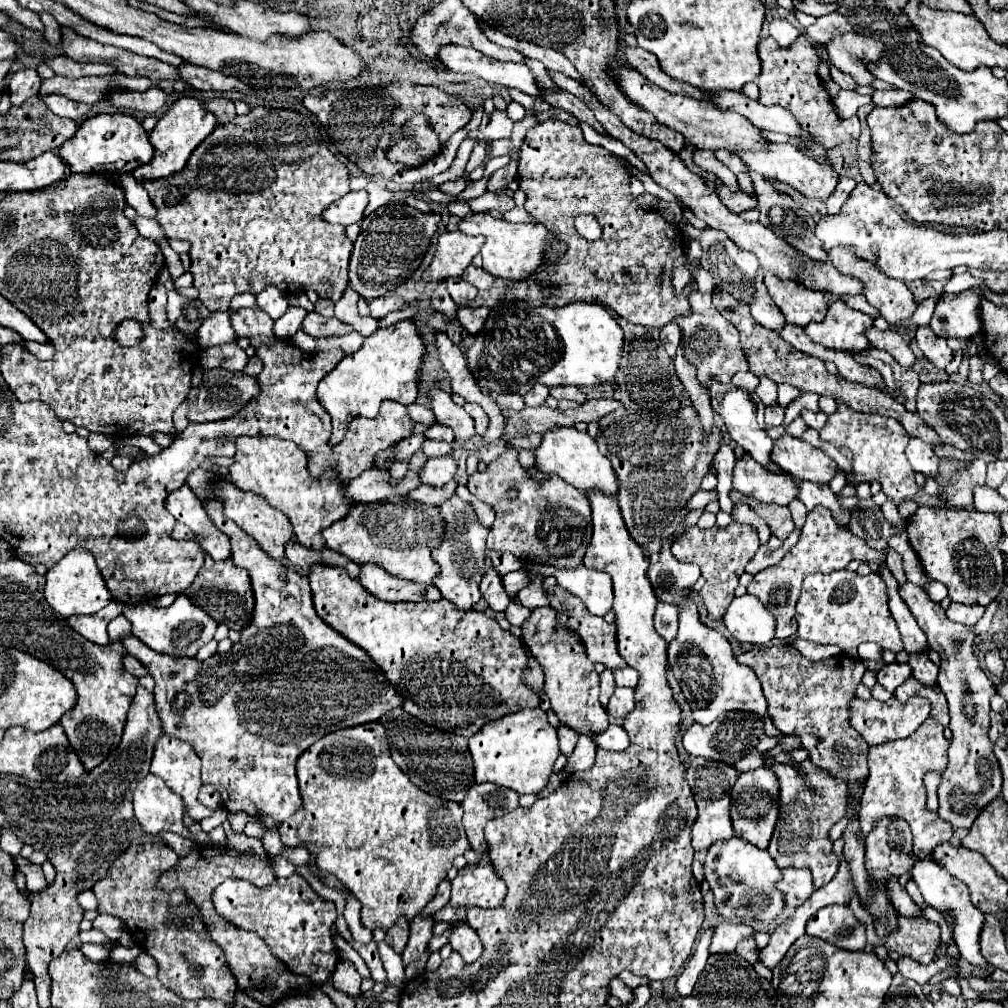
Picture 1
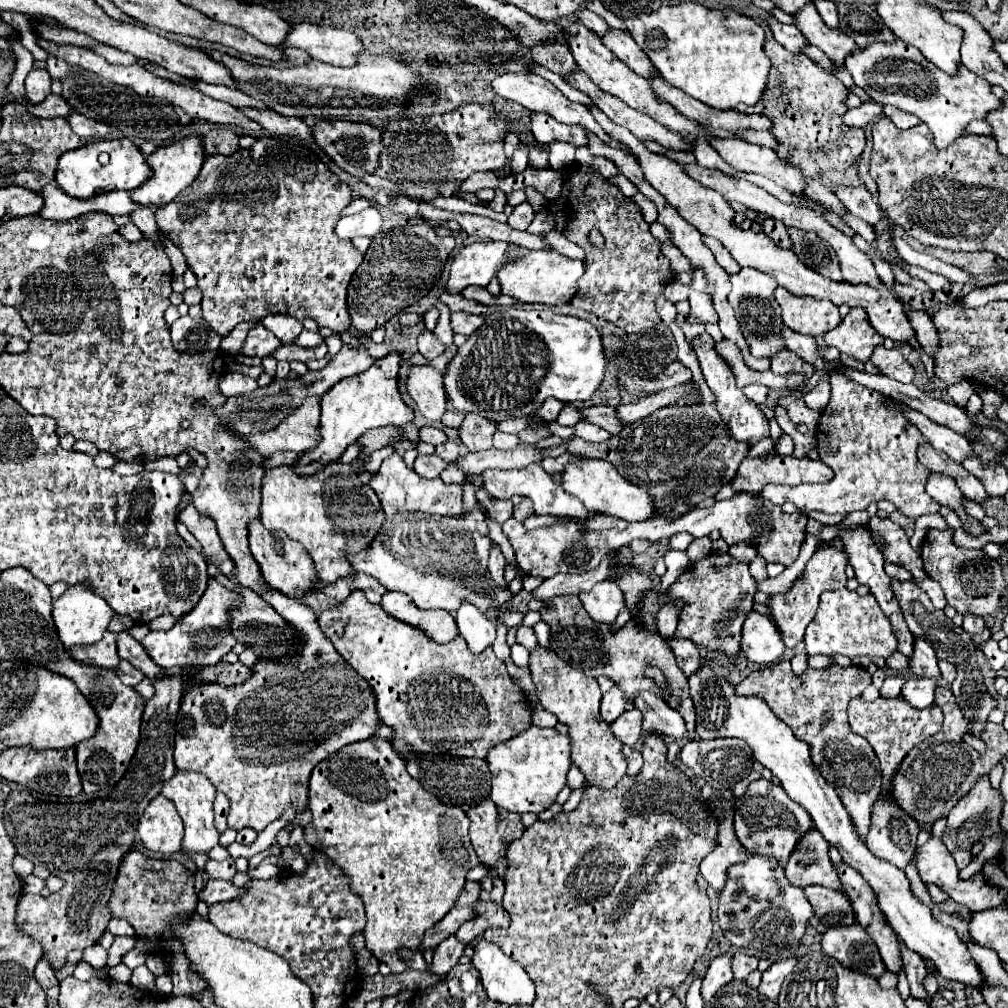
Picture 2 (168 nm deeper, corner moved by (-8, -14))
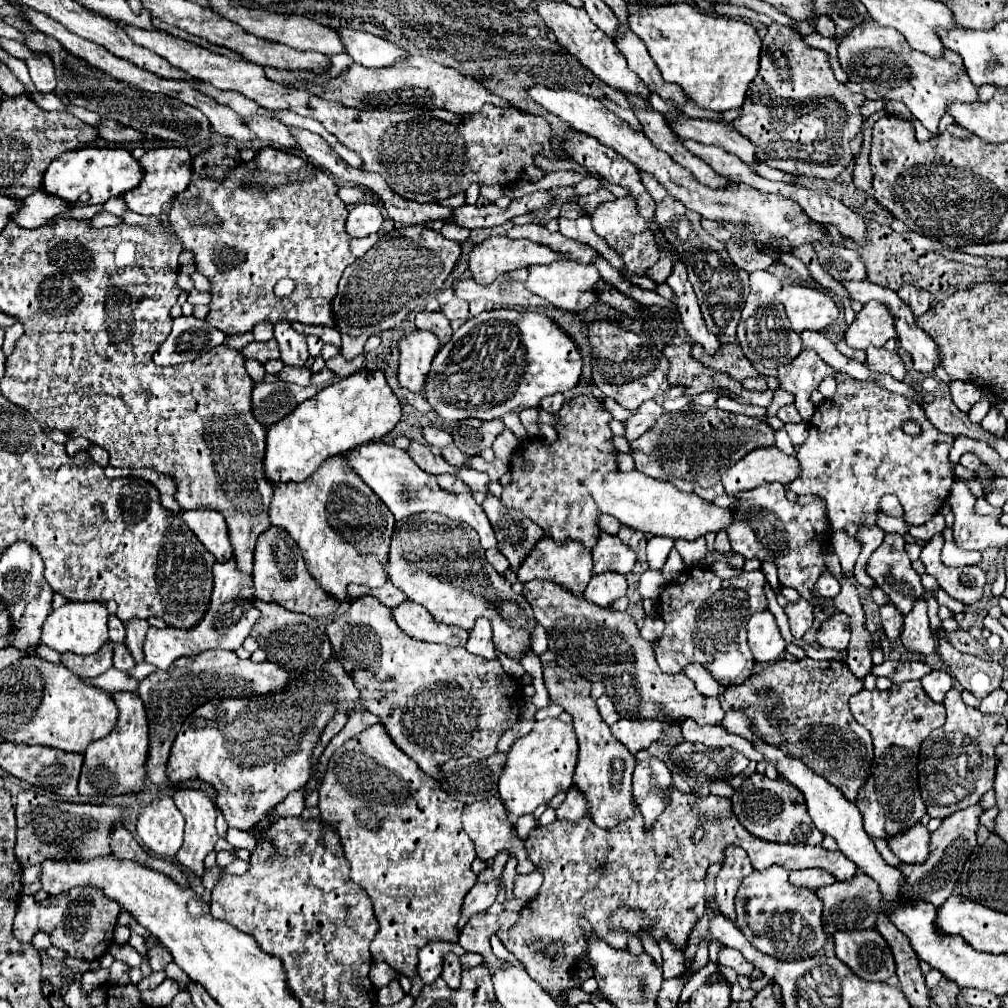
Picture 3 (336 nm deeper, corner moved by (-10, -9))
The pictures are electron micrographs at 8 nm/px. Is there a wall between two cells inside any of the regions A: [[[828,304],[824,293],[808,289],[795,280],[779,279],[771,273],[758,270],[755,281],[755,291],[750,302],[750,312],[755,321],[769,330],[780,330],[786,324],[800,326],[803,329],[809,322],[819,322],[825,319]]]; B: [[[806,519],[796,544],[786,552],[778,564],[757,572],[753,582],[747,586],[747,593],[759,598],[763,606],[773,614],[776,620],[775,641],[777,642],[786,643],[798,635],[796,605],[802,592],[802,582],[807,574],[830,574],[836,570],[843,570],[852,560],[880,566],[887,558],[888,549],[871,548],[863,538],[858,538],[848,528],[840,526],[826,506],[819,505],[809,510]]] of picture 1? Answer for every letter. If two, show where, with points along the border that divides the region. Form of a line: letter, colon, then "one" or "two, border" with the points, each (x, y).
A: two, border (765, 273), (763, 275), (764, 286), (786, 323)
B: one

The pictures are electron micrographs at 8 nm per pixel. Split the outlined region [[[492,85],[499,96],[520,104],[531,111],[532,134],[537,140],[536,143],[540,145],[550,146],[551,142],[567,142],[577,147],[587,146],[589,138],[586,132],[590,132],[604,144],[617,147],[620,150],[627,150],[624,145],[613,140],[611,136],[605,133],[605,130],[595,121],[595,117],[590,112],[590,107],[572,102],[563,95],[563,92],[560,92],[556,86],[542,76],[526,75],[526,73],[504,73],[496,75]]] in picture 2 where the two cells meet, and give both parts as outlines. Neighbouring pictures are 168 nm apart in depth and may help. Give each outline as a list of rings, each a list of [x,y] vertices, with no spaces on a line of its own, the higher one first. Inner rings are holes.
[[[504,73],[502,75],[496,75],[492,85],[499,96],[520,104],[522,107],[524,106],[527,110],[530,110],[531,113],[548,114],[548,116],[552,116],[554,120],[562,124],[580,126],[580,128],[584,128],[586,132],[597,136],[604,144],[617,147],[620,150],[627,150],[624,145],[613,140],[611,136],[605,133],[605,130],[595,121],[595,117],[593,117],[593,114],[590,112],[590,107],[578,102],[572,102],[563,95],[563,92],[560,92],[556,86],[549,82],[549,80],[542,78],[542,76],[526,75],[526,73]]]
[[[532,113],[532,134],[536,143],[550,146],[551,142],[567,142],[582,147],[589,144],[586,130],[577,125],[562,124],[544,113]]]

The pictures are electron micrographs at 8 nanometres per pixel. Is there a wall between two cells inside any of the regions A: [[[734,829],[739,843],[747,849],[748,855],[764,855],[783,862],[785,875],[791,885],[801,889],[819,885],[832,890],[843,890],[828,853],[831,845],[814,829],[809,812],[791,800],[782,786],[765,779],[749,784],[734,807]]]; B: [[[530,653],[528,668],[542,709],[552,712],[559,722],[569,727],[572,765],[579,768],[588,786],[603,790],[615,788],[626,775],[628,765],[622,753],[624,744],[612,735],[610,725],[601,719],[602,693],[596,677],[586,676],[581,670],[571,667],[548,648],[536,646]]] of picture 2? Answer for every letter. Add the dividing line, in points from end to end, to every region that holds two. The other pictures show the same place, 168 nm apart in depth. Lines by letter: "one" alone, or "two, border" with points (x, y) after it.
A: two, border (813, 829), (810, 829), (800, 839), (784, 863)
B: one

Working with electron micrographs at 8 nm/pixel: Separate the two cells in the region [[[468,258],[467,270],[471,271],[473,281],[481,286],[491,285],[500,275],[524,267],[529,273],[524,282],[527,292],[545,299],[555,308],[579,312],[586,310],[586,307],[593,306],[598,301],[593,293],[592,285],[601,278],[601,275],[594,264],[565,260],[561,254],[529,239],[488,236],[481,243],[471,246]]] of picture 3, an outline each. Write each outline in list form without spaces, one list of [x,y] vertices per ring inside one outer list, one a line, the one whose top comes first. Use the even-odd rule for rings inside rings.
[[[510,237],[485,238],[481,243],[473,244],[467,261],[467,270],[471,271],[473,281],[481,286],[488,286],[500,275],[507,274],[514,269],[527,268],[527,266],[543,264],[547,265],[553,261],[562,259],[561,254],[549,250],[549,247],[534,243],[529,239],[511,239]]]
[[[562,258],[547,265],[527,266],[527,271],[529,275],[524,282],[527,292],[534,293],[541,299],[545,299],[555,308],[579,312],[586,310],[586,307],[593,306],[598,301],[593,293],[592,285],[601,278],[601,275],[594,264],[578,263],[578,261]]]

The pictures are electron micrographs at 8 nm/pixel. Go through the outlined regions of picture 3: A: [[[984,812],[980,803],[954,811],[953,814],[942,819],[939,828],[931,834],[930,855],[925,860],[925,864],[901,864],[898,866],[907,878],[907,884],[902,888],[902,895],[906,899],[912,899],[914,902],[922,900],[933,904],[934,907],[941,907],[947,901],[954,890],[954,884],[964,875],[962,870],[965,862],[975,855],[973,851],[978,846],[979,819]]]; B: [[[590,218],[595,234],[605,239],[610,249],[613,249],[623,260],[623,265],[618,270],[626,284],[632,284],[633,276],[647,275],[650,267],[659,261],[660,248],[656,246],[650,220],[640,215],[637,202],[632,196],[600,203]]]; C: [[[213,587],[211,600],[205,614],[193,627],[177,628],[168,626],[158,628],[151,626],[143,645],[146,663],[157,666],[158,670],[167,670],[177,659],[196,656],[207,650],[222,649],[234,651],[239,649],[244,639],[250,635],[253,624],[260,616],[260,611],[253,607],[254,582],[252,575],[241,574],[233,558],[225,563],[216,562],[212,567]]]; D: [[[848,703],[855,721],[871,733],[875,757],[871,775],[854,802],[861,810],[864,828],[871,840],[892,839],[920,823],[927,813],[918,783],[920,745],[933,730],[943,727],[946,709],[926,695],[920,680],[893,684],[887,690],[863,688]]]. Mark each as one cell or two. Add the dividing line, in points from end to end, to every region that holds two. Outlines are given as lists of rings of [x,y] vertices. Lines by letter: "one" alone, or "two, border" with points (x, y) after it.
A: one
B: one
C: one
D: one

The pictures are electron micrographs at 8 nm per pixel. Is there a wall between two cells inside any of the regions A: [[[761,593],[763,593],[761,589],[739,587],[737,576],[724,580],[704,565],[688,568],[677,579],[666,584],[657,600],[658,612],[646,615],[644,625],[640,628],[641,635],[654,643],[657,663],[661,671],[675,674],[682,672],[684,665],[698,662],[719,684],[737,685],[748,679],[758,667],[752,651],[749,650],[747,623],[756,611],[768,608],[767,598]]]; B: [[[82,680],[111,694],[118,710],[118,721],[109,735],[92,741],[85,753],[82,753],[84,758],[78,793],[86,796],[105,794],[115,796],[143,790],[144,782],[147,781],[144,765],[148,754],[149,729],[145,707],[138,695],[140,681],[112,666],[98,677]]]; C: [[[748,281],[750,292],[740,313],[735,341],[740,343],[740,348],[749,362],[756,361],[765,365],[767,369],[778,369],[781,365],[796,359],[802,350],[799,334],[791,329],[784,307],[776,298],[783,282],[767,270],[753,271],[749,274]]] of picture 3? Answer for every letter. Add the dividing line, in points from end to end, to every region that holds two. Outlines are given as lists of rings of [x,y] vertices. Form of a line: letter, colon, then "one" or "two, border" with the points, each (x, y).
A: two, border (658, 612), (664, 620), (664, 632), (655, 644)
B: two, border (137, 692), (114, 690), (110, 693)
C: one

